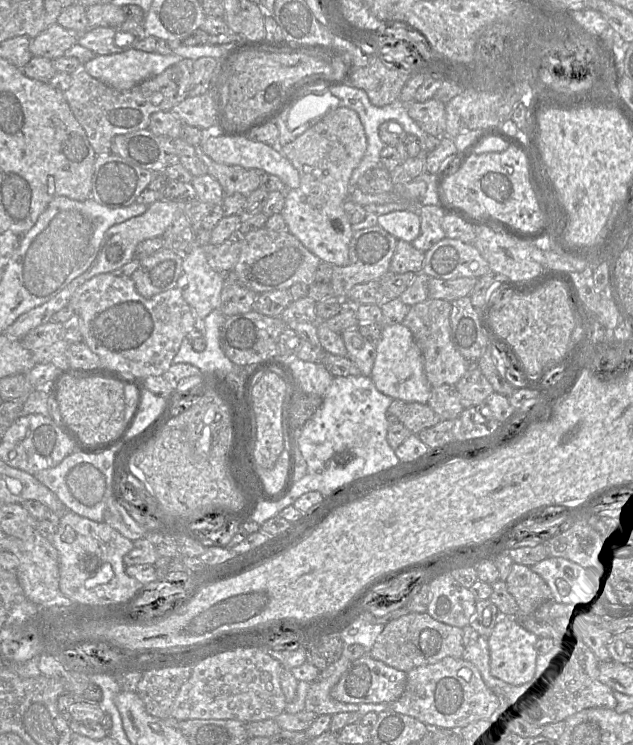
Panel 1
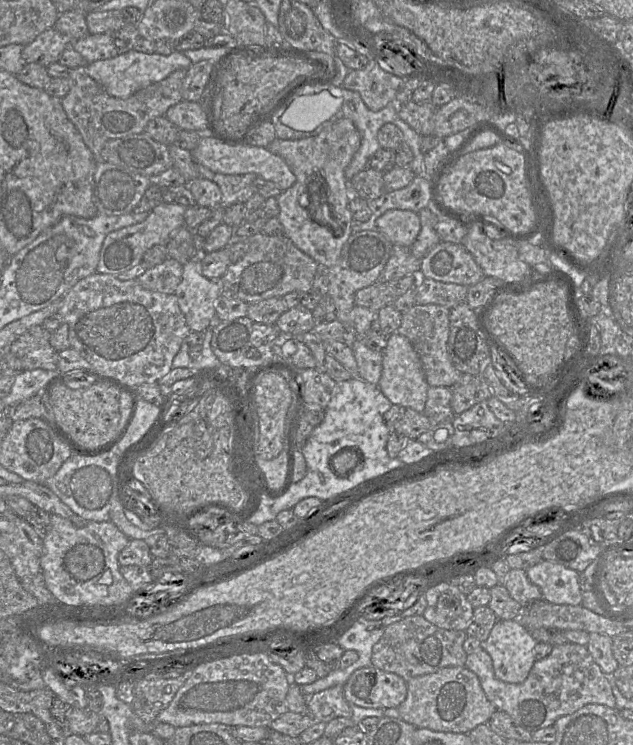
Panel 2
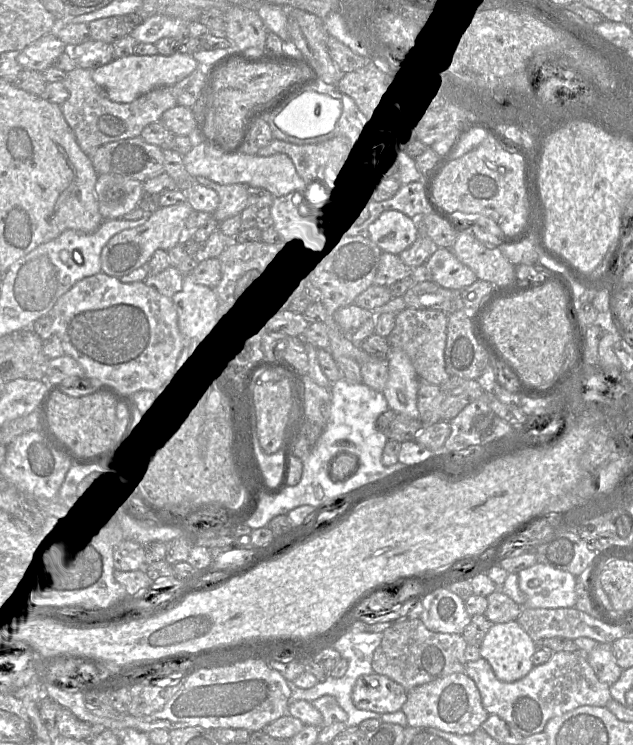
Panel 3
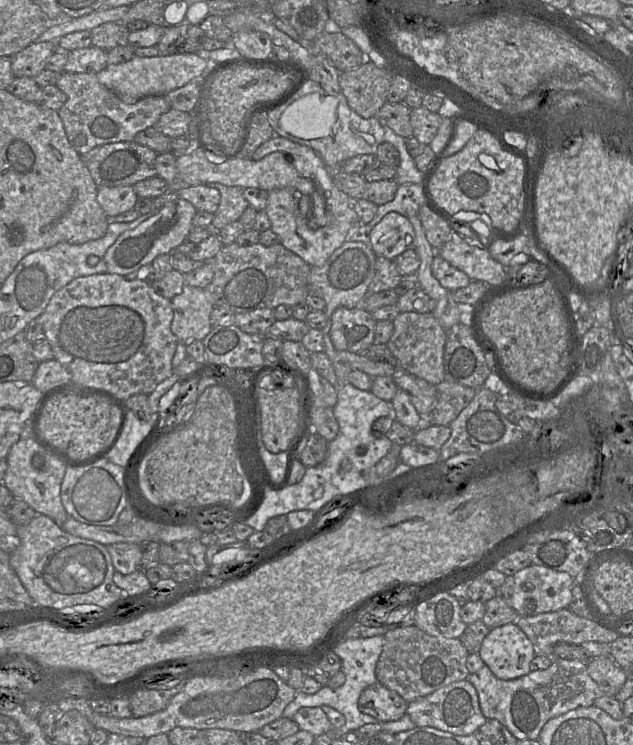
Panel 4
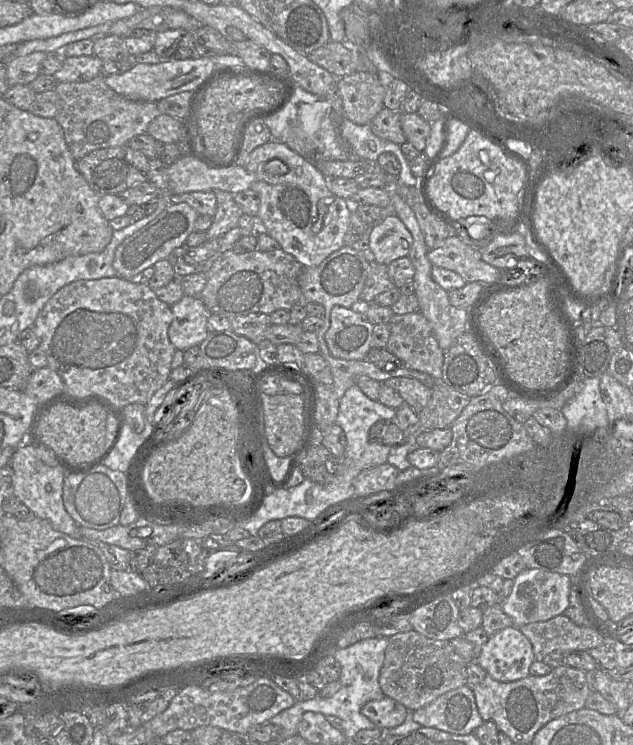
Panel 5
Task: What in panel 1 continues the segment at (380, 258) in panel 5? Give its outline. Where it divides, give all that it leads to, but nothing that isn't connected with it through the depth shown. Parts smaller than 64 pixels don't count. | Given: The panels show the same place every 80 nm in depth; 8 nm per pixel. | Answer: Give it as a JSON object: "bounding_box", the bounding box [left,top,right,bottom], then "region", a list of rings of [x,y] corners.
{"bounding_box":[378,210,420,242],"region":[[[396,210],[378,217],[378,224],[398,240],[412,242],[420,233],[420,215],[416,210]]]}

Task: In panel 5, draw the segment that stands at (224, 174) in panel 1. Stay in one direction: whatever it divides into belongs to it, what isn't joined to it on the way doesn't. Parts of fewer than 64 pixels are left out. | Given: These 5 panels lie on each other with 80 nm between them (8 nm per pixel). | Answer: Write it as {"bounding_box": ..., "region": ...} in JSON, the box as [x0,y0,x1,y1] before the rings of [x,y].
{"bounding_box":[207,189,243,240],"region":[[[214,189],[217,199],[217,210],[213,216],[211,227],[207,231],[208,240],[215,240],[219,236],[238,226],[243,214],[241,208],[234,199],[234,194]]]}

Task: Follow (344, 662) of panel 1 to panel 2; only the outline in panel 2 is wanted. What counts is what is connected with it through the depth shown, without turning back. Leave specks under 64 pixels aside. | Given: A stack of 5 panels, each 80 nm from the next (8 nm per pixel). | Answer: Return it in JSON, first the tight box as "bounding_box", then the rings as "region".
{"bounding_box":[306,685,352,723],"region":[[[336,685],[306,699],[308,714],[316,722],[328,723],[334,718],[352,718],[352,709],[343,695],[343,685]]]}

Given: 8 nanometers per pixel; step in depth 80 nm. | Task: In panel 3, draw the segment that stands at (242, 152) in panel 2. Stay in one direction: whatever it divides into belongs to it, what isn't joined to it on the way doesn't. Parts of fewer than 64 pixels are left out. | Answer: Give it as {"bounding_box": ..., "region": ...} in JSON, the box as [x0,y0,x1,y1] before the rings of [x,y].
{"bounding_box":[183,134,313,197],"region":[[[197,134],[195,145],[183,155],[183,163],[187,172],[193,177],[205,177],[222,185],[245,184],[268,190],[274,197],[288,194],[292,191],[307,191],[313,181],[305,181],[297,173],[291,158],[284,153],[276,153],[271,156],[248,155],[242,152],[226,154],[215,150],[200,140]]]}

